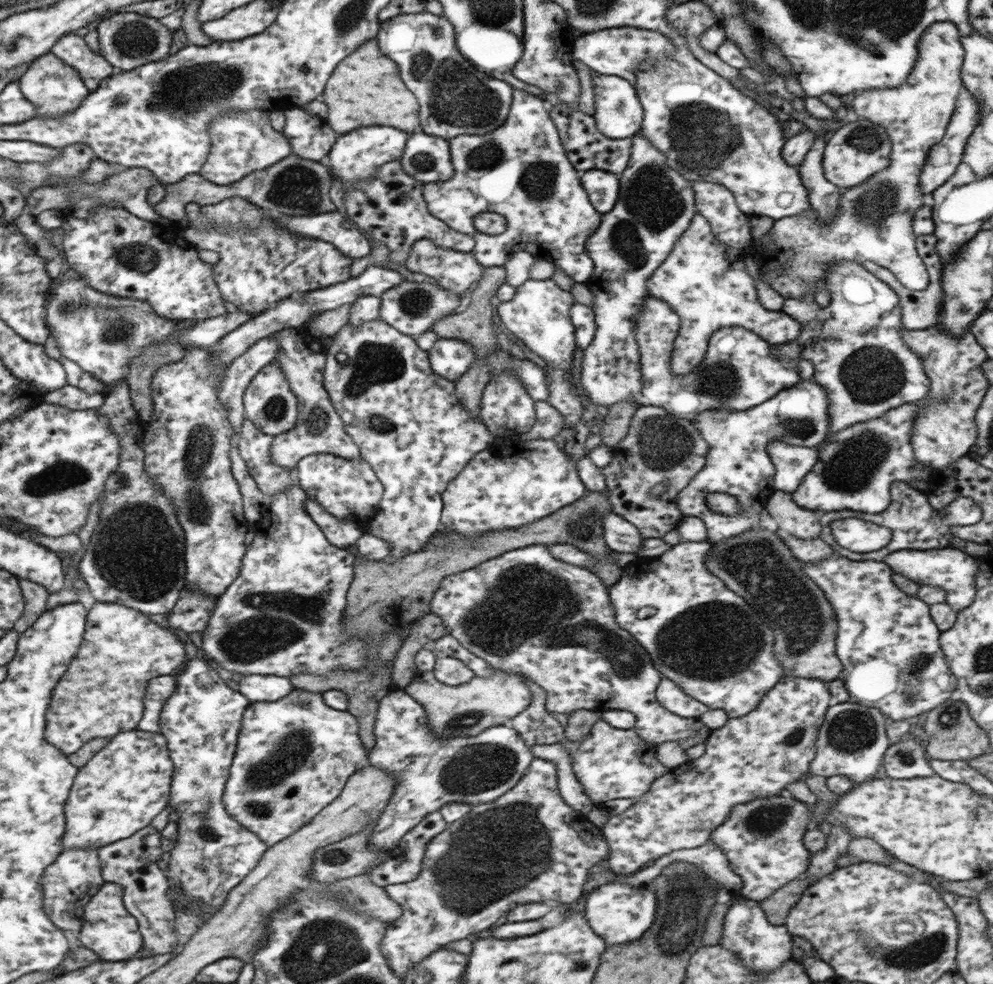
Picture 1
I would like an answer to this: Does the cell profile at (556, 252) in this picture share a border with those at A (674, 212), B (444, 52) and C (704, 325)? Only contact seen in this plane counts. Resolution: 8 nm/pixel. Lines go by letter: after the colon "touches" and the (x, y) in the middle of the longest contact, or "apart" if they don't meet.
A: touches (585, 251)
B: touches (492, 129)
C: apart

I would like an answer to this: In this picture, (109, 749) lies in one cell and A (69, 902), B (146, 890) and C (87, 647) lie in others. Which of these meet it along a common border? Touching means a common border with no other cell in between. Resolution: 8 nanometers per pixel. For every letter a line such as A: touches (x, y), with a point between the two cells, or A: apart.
A: touches (79, 847)
B: touches (122, 837)
C: touches (121, 731)

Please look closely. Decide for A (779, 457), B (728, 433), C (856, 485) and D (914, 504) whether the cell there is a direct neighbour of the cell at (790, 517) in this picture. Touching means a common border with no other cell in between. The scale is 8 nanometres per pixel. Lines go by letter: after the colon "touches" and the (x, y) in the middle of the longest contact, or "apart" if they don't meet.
A: touches (782, 491)
B: touches (766, 499)
C: touches (798, 505)
D: touches (818, 523)

